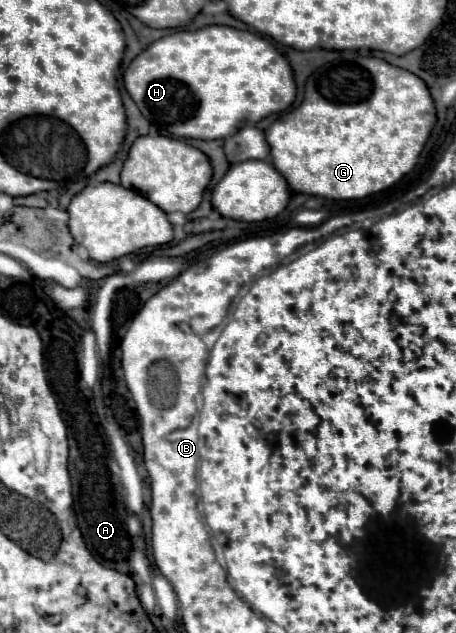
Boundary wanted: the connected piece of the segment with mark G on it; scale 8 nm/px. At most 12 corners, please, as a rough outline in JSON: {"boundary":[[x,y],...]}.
{"boundary":[[350,53],[266,129],[292,192],[364,199],[410,173],[426,83]]}

